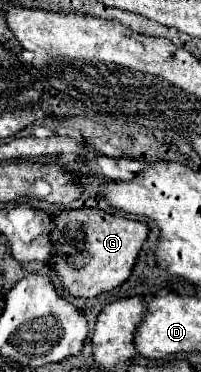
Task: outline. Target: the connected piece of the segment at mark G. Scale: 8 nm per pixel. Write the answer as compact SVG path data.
M72 209L72 211L62 211L56 219L54 219L56 227L52 231L52 245L54 245L54 255L50 259L54 271L60 275L66 291L74 297L96 297L104 291L112 291L116 287L120 287L132 273L138 253L150 233L150 227L142 221L132 221L126 217L118 217L112 213L106 213L102 209Z

